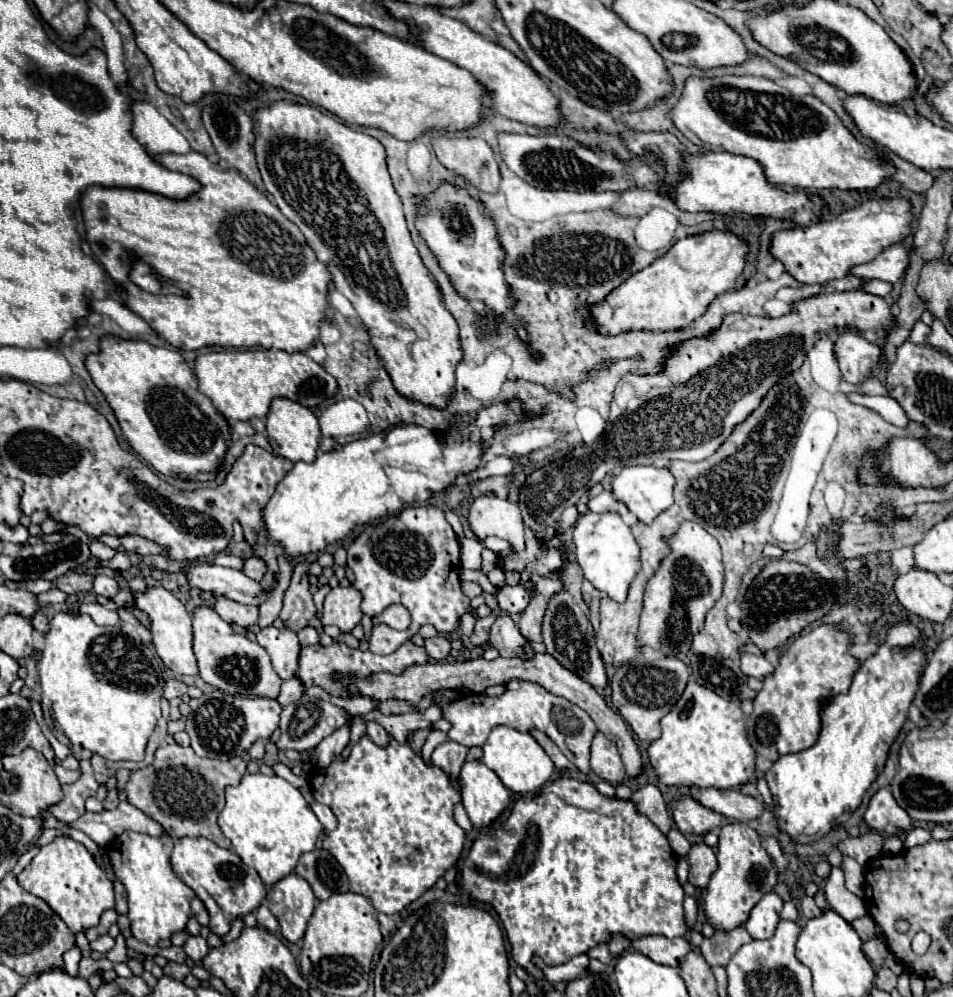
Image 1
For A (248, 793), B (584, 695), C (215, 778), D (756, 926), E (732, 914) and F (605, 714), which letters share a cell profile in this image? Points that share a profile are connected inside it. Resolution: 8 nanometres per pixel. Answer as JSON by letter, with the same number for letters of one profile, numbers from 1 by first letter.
{"A":1,"B":2,"C":3,"D":4,"E":5,"F":2}

